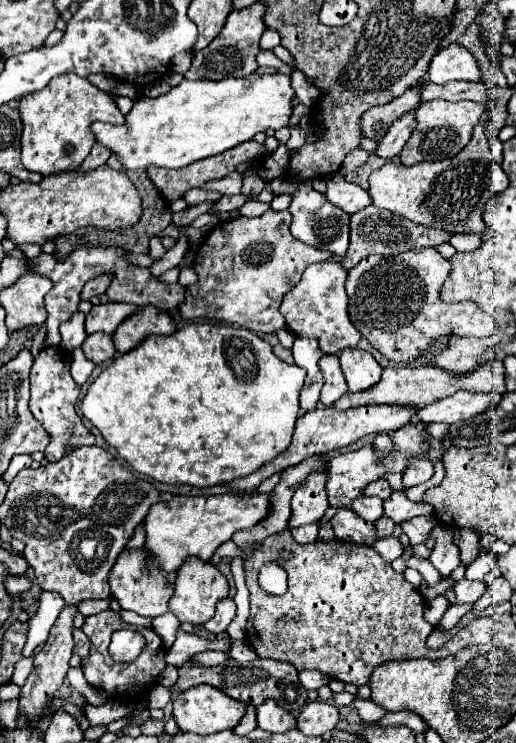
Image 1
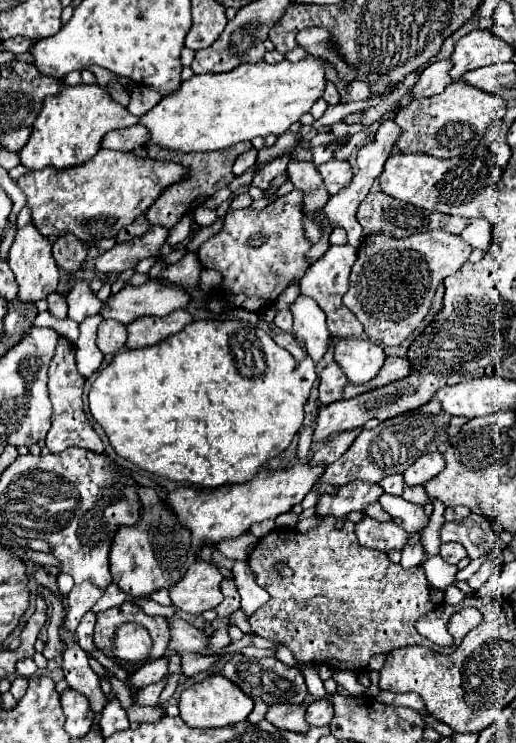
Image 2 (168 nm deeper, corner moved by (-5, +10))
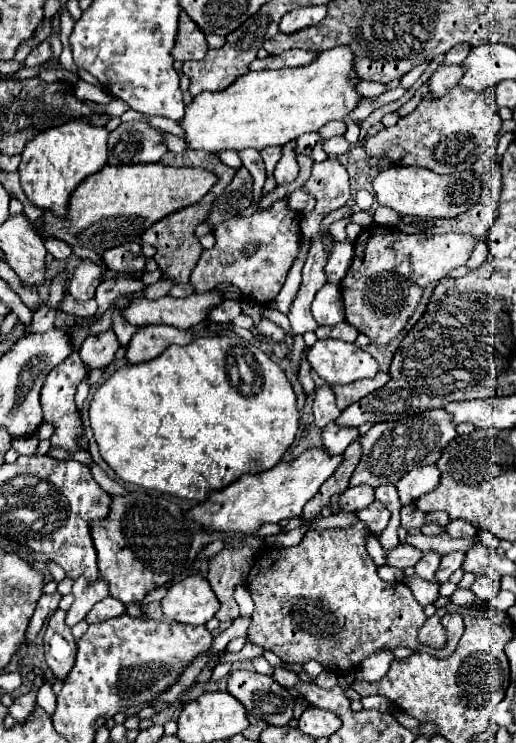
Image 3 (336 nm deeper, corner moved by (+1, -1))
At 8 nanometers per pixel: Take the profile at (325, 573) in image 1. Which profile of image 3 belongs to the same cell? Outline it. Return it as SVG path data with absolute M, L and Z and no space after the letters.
M354 523L346 529L326 529L326 531L308 531L304 541L290 549L270 549L262 555L256 555L254 567L248 575L248 589L256 603L252 613L252 623L248 627L248 639L254 645L260 645L266 651L276 653L288 663L308 663L316 659L324 669L342 673L358 667L362 659L370 653L388 647L412 647L416 651L426 651L434 657L448 657L454 653L456 643L464 631L462 617L458 613L446 613L441 620L446 629L446 647L434 649L418 641L418 629L424 625L424 609L414 599L412 591L404 583L390 587L378 577L376 565L366 551L366 539L370 531L364 523Z

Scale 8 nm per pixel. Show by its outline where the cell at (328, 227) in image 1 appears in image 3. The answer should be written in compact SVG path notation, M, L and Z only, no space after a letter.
M290 141L290 143L286 143L282 147L282 157L276 163L274 177L276 177L278 185L290 183L290 181L294 181L298 177L298 163L296 163L296 153L294 153L294 141Z

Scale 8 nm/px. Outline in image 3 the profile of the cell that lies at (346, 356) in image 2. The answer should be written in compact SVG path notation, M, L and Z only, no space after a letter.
M318 339L310 347L308 361L328 385L346 385L378 373L378 363L370 353L362 351L356 343L336 339Z

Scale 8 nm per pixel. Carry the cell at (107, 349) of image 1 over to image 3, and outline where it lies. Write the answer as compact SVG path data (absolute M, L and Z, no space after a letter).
M112 329L104 331L104 333L96 333L96 335L88 335L84 339L84 343L80 345L80 359L84 361L86 367L96 369L96 367L106 367L112 359L114 353L118 351L118 339L114 335Z

